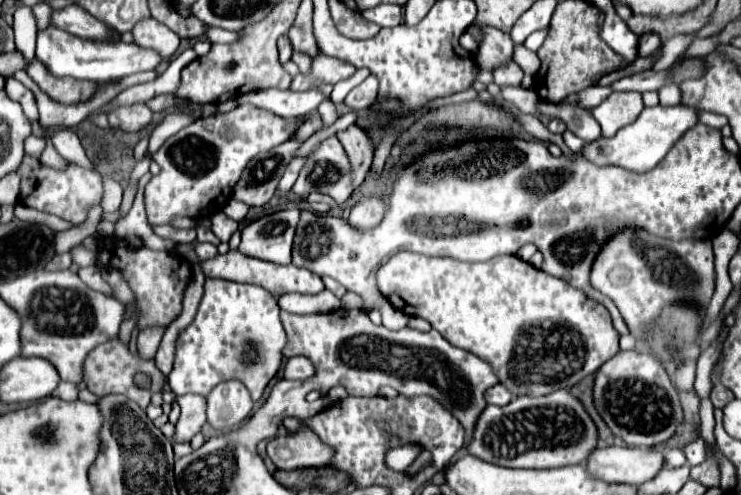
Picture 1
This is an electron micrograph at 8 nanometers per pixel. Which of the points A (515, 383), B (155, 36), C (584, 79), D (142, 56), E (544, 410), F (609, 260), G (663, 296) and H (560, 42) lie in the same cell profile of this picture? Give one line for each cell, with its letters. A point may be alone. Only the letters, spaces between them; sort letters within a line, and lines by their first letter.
A
B
C H
D
E
F G

